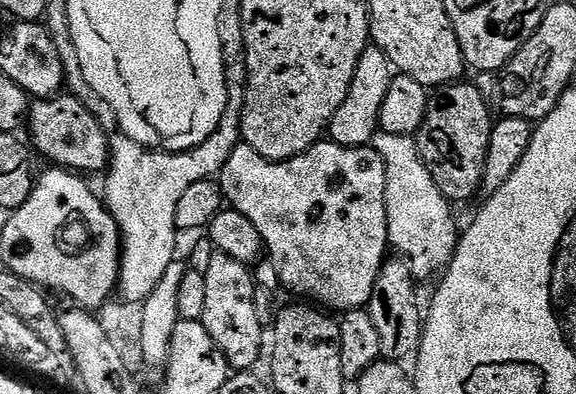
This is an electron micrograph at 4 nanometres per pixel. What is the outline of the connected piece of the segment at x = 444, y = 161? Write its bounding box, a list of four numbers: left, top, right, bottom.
[416,81,494,204]

